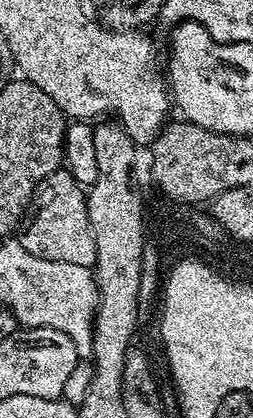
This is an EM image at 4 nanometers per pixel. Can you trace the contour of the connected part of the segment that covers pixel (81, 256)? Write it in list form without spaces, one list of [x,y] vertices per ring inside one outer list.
[[[62,168],[45,177],[34,194],[35,214],[28,219],[30,222],[24,225],[17,241],[23,244],[27,252],[39,259],[94,267],[97,253],[93,234],[90,232],[89,218],[86,216],[86,197],[84,189],[71,176],[69,170]]]

